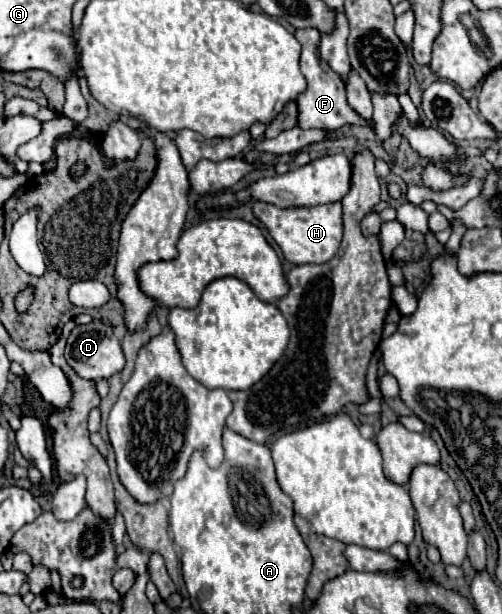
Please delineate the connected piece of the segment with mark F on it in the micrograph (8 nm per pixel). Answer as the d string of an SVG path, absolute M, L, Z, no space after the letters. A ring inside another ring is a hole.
M314 28L308 30L296 30L296 38L302 44L302 56L300 56L300 70L308 80L308 88L306 92L302 92L296 98L298 104L298 128L302 130L310 130L310 128L318 128L318 130L338 130L344 124L362 124L362 126L374 126L368 120L362 120L346 102L346 86L342 84L342 80L338 80L338 74L320 58L318 52L318 44L320 44L320 32Z

